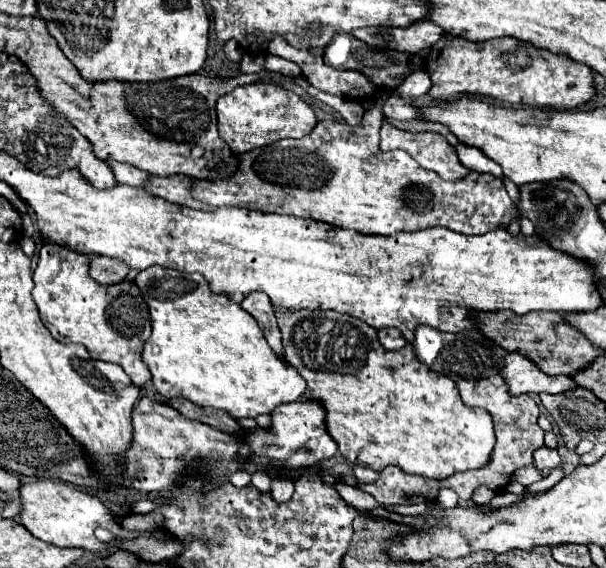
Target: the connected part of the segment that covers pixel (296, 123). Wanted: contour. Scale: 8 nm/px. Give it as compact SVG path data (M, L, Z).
M252 83L238 85L234 91L222 95L216 103L218 131L234 153L246 153L256 147L276 143L284 137L304 137L318 123L312 107L296 93L278 83Z

